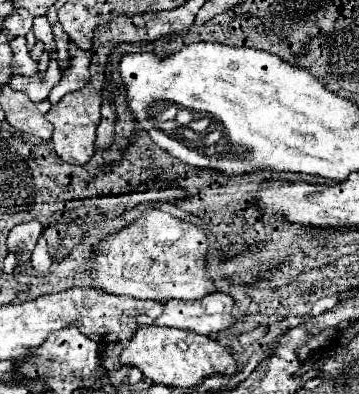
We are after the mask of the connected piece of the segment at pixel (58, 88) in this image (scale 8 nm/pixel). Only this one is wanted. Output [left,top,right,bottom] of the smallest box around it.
[49,43,91,105]

